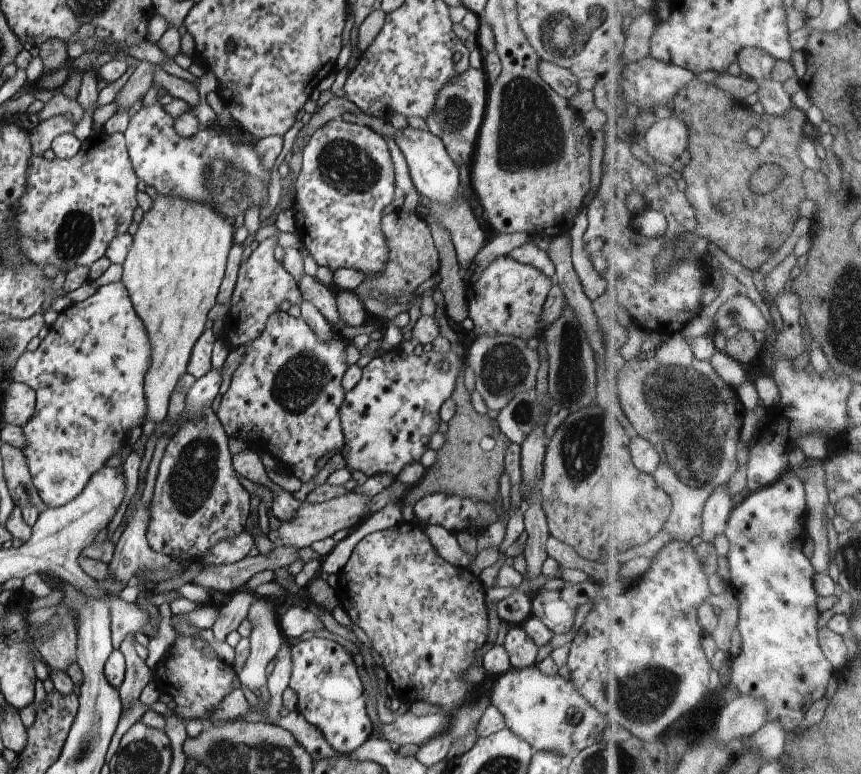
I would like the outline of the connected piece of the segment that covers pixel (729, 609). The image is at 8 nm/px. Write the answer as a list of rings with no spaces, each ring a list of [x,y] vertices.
[[[729,588],[722,594],[714,594],[708,602],[721,609],[718,625],[712,632],[712,638],[717,643],[718,649],[728,654],[732,648],[732,642],[730,642],[732,632],[734,629],[740,630],[742,600]]]

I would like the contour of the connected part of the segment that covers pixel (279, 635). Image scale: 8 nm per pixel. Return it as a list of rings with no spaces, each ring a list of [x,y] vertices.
[[[255,599],[247,618],[253,625],[249,637],[249,656],[237,677],[242,686],[255,691],[267,684],[266,667],[277,656],[284,637],[278,616],[270,603]]]

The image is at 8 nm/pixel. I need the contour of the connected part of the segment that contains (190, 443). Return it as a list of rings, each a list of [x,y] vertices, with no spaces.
[[[211,408],[205,411],[204,417],[185,421],[169,443],[160,460],[156,476],[146,534],[147,542],[150,549],[156,553],[168,556],[182,556],[183,553],[184,558],[194,562],[202,558],[217,541],[243,532],[251,513],[251,494],[239,482],[232,465],[233,455],[228,445],[229,437]]]

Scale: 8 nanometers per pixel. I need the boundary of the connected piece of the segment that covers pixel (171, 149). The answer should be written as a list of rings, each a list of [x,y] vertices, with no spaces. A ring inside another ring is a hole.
[[[157,101],[152,106],[143,106],[130,118],[130,123],[128,124],[128,128],[123,133],[125,135],[125,140],[127,141],[127,152],[129,155],[129,160],[131,161],[134,173],[136,177],[140,180],[143,180],[147,186],[152,186],[152,188],[156,189],[156,192],[160,195],[171,195],[182,198],[186,201],[193,201],[196,203],[205,203],[207,206],[214,208],[216,212],[220,212],[222,217],[226,219],[235,220],[237,216],[240,214],[245,214],[248,208],[252,208],[253,206],[262,207],[262,204],[265,202],[265,199],[268,197],[268,188],[269,183],[271,180],[271,172],[263,165],[263,160],[255,150],[255,141],[250,139],[246,135],[246,139],[243,139],[242,136],[235,135],[234,133],[230,133],[224,128],[220,127],[210,127],[204,128],[202,127],[201,130],[198,130],[197,134],[194,134],[191,138],[181,138],[175,132],[173,128],[174,122],[173,119],[170,117],[170,114],[166,113],[163,106]]]

